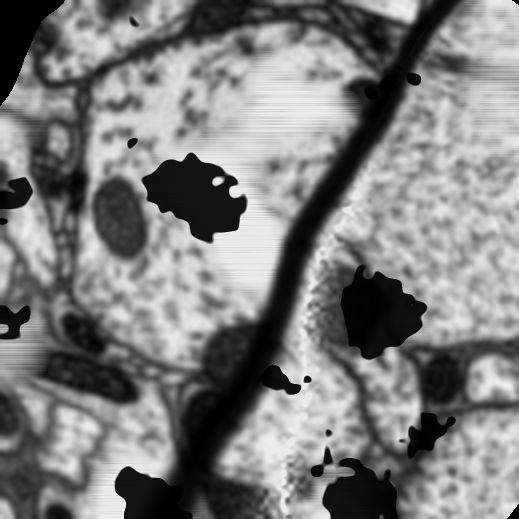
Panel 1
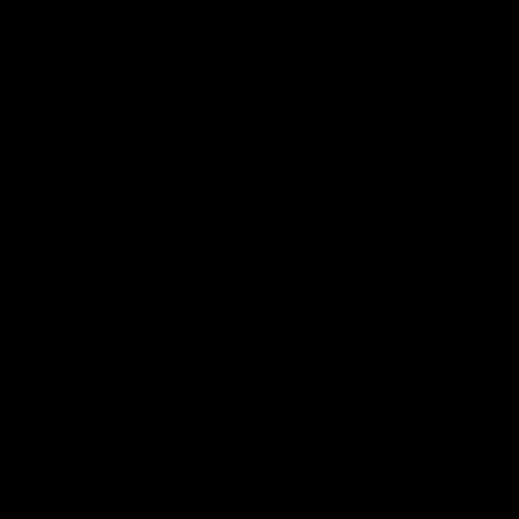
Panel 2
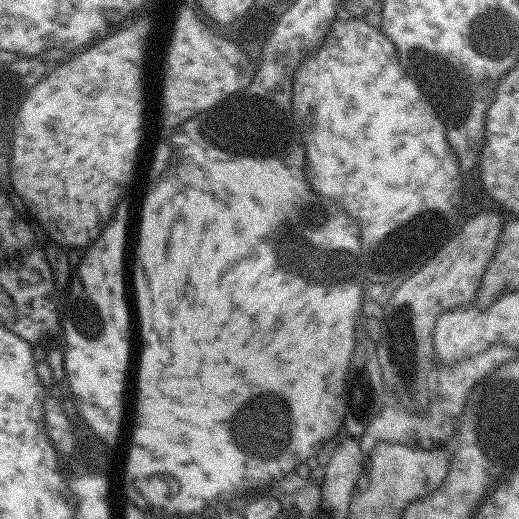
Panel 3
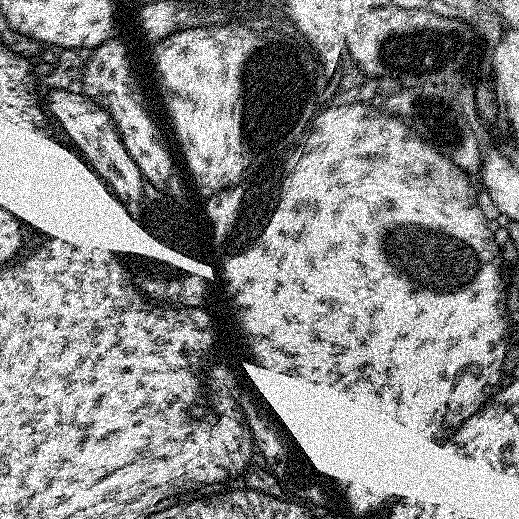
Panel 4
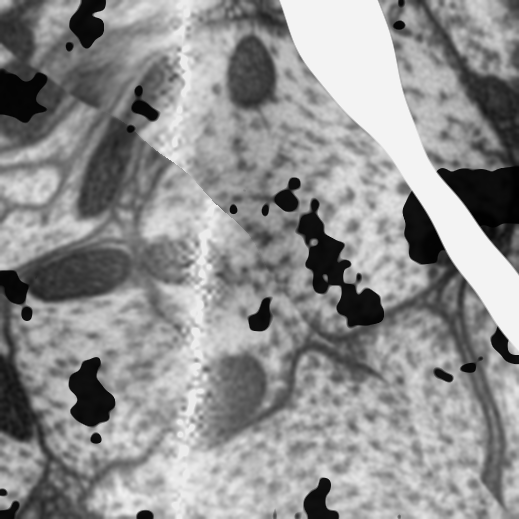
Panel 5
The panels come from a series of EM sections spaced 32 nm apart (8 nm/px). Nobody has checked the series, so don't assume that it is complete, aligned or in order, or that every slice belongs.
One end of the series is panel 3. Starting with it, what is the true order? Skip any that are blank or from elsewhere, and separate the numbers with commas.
3, 5, 4, 1

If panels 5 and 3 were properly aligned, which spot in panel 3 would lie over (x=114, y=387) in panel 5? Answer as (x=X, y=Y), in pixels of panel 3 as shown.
(x=357, y=140)

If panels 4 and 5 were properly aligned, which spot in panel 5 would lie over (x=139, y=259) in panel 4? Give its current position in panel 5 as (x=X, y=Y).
(x=230, y=422)

